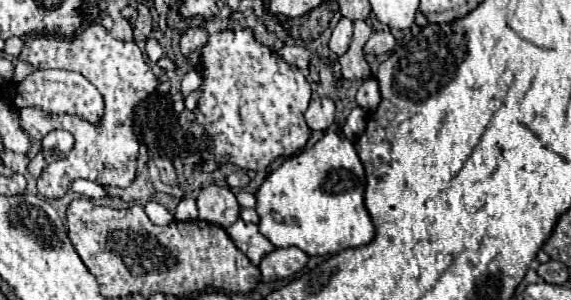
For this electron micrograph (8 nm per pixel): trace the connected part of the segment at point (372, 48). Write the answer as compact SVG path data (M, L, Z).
M380 30L380 32L374 32L374 34L368 38L368 42L366 42L366 46L364 46L364 52L378 56L378 54L390 52L394 46L396 46L396 38L394 38L390 32Z

